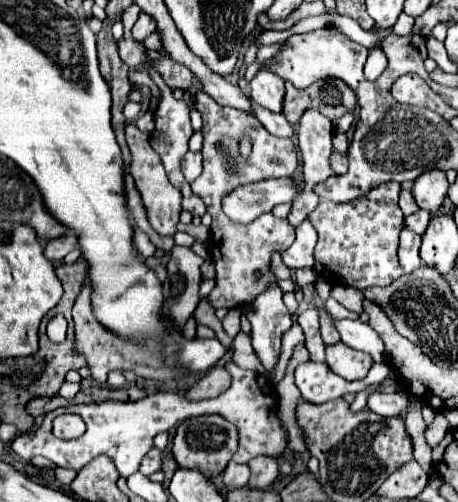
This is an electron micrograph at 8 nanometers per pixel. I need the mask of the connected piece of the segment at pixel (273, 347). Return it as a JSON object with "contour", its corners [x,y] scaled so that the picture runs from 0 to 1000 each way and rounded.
{"contour":[[[592,568],[552,600],[552,620],[539,624],[539,635],[548,643],[552,695],[579,731],[579,751],[596,759],[596,735],[614,703],[614,667],[640,647],[609,568]]]}

